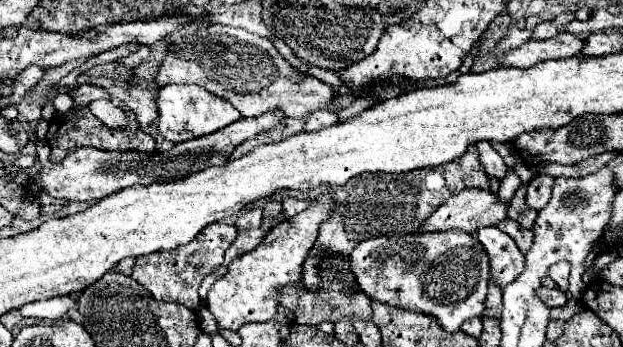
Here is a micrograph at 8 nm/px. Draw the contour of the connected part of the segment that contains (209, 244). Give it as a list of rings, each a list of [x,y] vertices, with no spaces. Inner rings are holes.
[[[227,223],[207,225],[207,229],[203,229],[203,233],[199,233],[199,237],[195,237],[195,241],[189,241],[187,245],[137,257],[131,277],[139,281],[157,301],[175,301],[189,309],[199,309],[201,279],[223,263],[223,253],[235,241],[235,237],[237,237],[237,229],[233,225]]]

